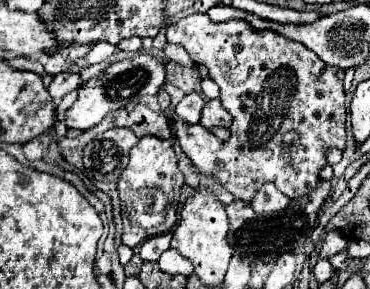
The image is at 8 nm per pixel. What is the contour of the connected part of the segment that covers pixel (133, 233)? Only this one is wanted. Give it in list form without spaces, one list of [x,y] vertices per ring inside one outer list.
[[[155,136],[141,138],[139,144],[131,148],[129,164],[117,182],[121,198],[125,246],[135,248],[147,238],[173,230],[173,226],[177,224],[181,186],[183,186],[183,174],[177,168],[177,156],[173,144],[169,140],[157,140]]]

